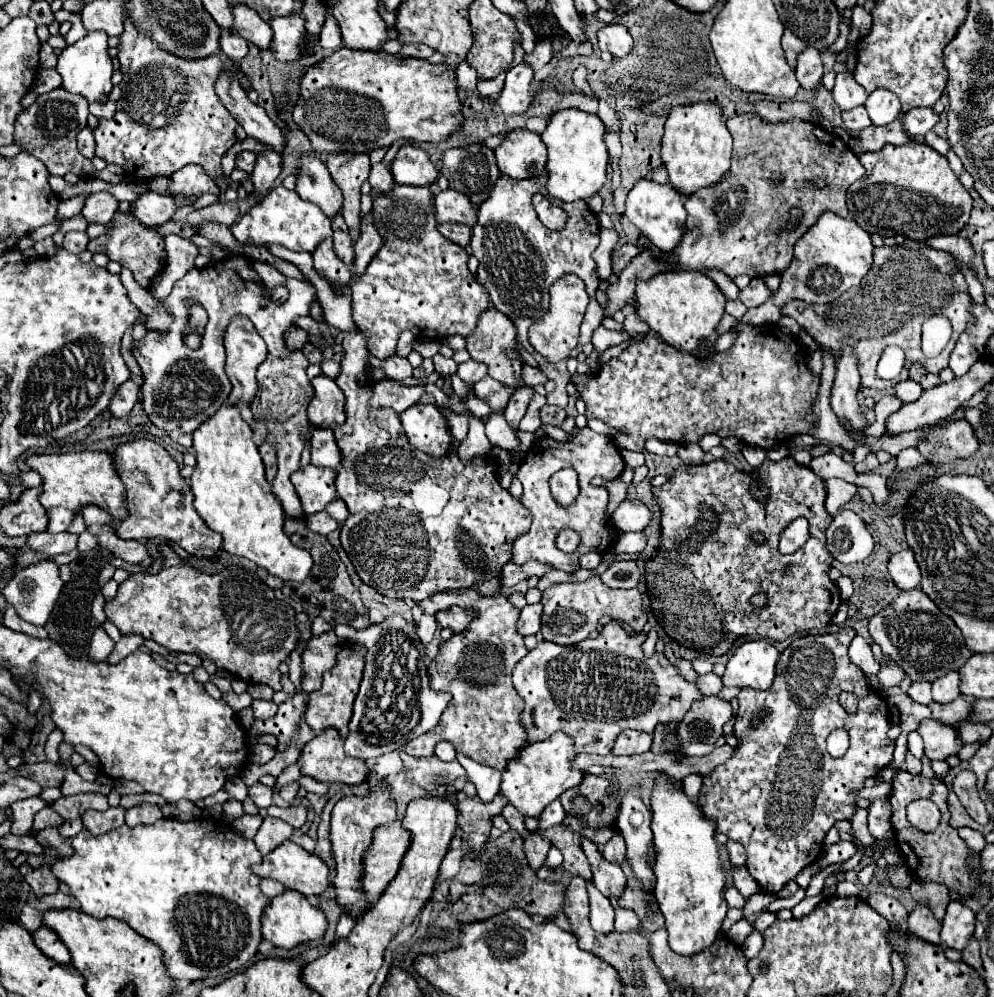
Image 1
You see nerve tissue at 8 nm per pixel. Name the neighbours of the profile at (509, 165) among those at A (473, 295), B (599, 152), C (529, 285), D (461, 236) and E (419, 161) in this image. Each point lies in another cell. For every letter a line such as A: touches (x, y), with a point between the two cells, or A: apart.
A: apart
B: touches (547, 154)
C: touches (523, 178)
D: apart
E: apart

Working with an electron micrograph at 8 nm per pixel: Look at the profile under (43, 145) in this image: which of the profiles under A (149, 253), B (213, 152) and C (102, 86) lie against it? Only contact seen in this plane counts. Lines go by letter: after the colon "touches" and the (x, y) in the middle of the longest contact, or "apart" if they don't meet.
A: apart
B: touches (120, 166)
C: touches (76, 93)

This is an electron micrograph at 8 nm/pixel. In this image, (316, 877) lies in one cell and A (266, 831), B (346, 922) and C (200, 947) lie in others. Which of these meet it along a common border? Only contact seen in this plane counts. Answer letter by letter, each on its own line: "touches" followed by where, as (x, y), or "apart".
A: touches (275, 846)
B: apart
C: touches (253, 865)

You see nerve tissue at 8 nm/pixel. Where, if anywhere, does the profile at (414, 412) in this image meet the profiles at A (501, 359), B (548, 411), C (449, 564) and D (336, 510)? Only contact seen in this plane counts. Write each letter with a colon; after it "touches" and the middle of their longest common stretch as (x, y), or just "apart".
A: apart
B: apart
C: touches (415, 446)
D: apart

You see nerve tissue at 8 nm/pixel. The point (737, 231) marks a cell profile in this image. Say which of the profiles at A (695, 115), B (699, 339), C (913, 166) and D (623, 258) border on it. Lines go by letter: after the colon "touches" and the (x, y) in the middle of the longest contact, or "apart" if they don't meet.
A: touches (727, 170)
B: touches (662, 272)
C: touches (853, 182)
D: touches (630, 263)

